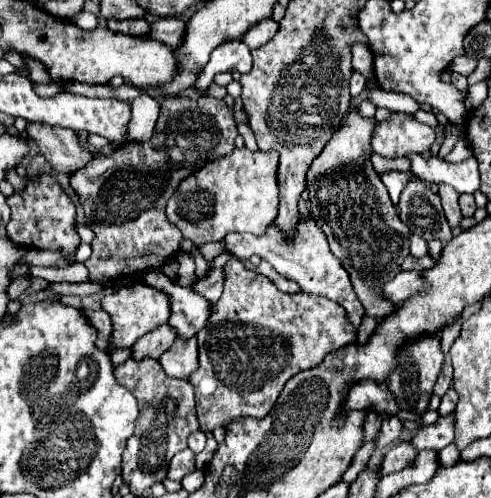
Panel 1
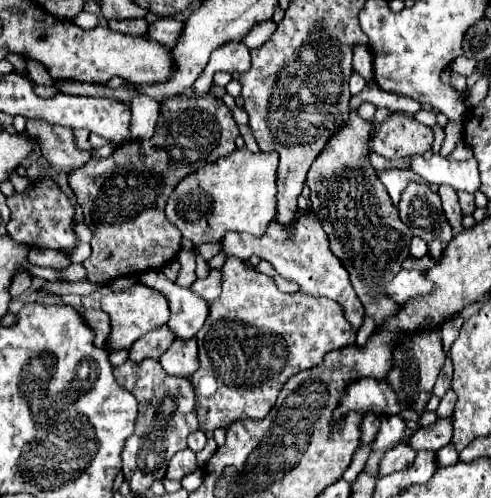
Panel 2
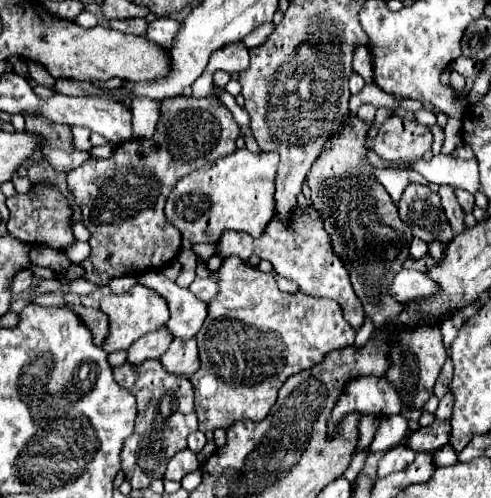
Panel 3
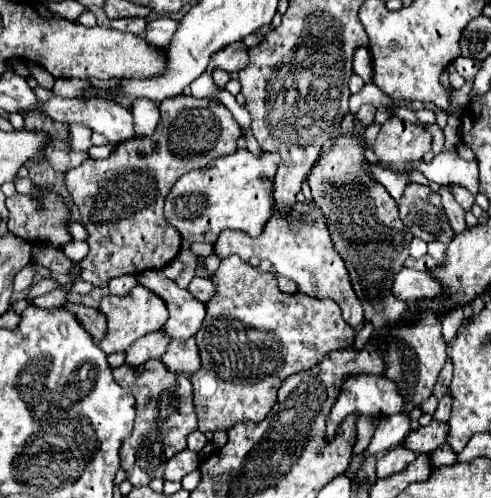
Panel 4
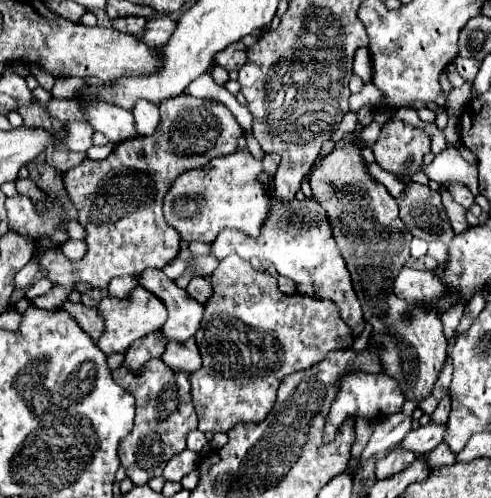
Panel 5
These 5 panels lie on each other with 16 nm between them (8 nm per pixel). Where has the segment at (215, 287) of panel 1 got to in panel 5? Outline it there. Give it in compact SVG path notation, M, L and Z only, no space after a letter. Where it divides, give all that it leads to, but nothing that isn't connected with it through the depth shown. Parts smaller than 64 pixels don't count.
M192 278L184 290L200 304L204 304L204 300L208 300L208 296L212 296L212 286L208 284L206 278Z

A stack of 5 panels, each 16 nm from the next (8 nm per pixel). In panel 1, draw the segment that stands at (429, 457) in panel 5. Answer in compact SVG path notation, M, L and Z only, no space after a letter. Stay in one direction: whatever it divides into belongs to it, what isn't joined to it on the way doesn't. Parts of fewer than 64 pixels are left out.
M452 444L446 446L446 448L442 448L442 450L438 452L438 464L440 464L440 466L452 466L452 464L456 464L458 460L460 460L460 454L458 454L456 448L452 448Z

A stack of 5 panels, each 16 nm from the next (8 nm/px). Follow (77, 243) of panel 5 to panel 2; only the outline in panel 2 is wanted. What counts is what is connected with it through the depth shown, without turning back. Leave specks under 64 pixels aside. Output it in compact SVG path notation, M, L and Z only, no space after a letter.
M78 242L78 246L72 248L72 252L70 252L70 260L78 262L78 264L84 262L88 256L90 256L90 244L84 244L84 242Z

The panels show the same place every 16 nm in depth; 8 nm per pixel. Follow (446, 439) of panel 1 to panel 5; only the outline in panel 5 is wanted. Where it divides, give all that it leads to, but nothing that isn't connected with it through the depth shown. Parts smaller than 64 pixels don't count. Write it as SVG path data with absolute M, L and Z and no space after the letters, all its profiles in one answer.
M428 424L428 426L420 426L416 430L410 430L404 440L398 444L398 448L402 450L410 450L416 456L430 452L432 448L436 448L436 444L442 442L444 436L444 424Z

